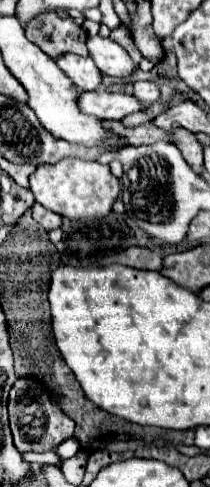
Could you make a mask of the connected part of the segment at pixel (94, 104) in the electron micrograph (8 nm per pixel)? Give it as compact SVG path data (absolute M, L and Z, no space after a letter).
M80 92L78 106L84 114L92 114L100 120L122 120L144 108L140 100L124 92Z

